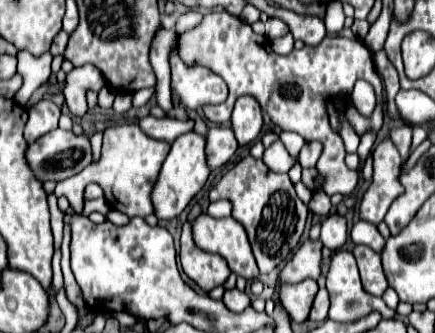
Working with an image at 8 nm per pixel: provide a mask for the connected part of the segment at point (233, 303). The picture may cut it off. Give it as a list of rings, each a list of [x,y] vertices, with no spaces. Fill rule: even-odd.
[[[233,288],[233,290],[227,290],[223,294],[223,304],[231,312],[241,312],[241,310],[245,310],[251,304],[251,300],[249,300],[249,296],[245,292],[239,292],[237,288]]]

